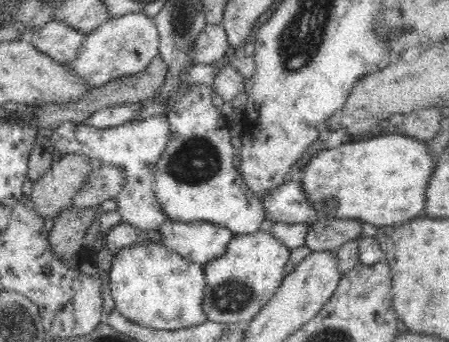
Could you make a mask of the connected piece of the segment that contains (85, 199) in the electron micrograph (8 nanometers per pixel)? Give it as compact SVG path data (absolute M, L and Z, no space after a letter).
M103 164L98 169L92 169L92 173L71 198L69 206L100 208L105 200L115 199L125 184L127 184L127 175L123 167Z

